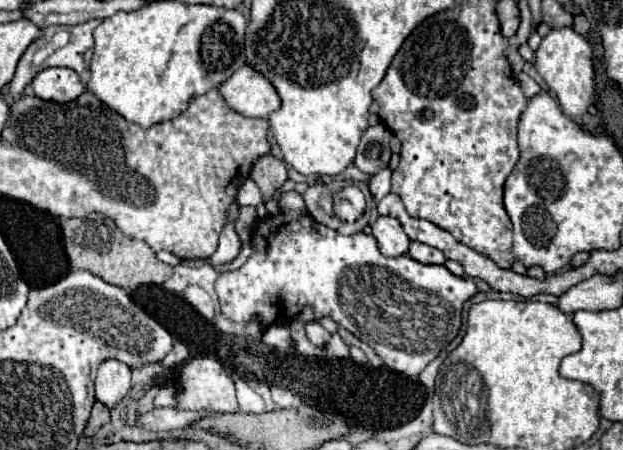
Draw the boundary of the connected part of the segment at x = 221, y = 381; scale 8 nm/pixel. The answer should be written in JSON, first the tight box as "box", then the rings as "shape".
{"box":[177,359,239,413],"shape":[[[189,359],[181,367],[177,409],[211,409],[217,413],[235,413],[239,409],[233,381],[221,371],[217,359]]]}

